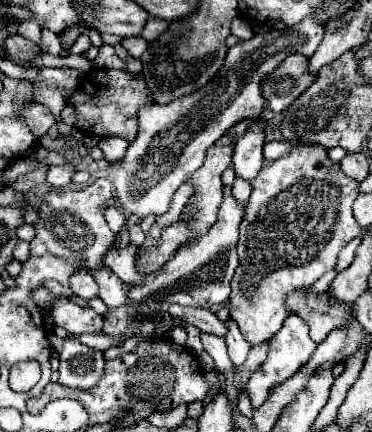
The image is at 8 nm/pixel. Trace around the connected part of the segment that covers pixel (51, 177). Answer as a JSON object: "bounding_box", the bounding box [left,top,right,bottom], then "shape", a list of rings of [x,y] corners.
{"bounding_box":[46,164,76,188],"shape":[[[62,164],[62,166],[50,166],[48,174],[46,174],[46,182],[52,186],[52,188],[62,188],[66,184],[72,182],[72,176],[74,176],[76,168],[72,164]]]}

